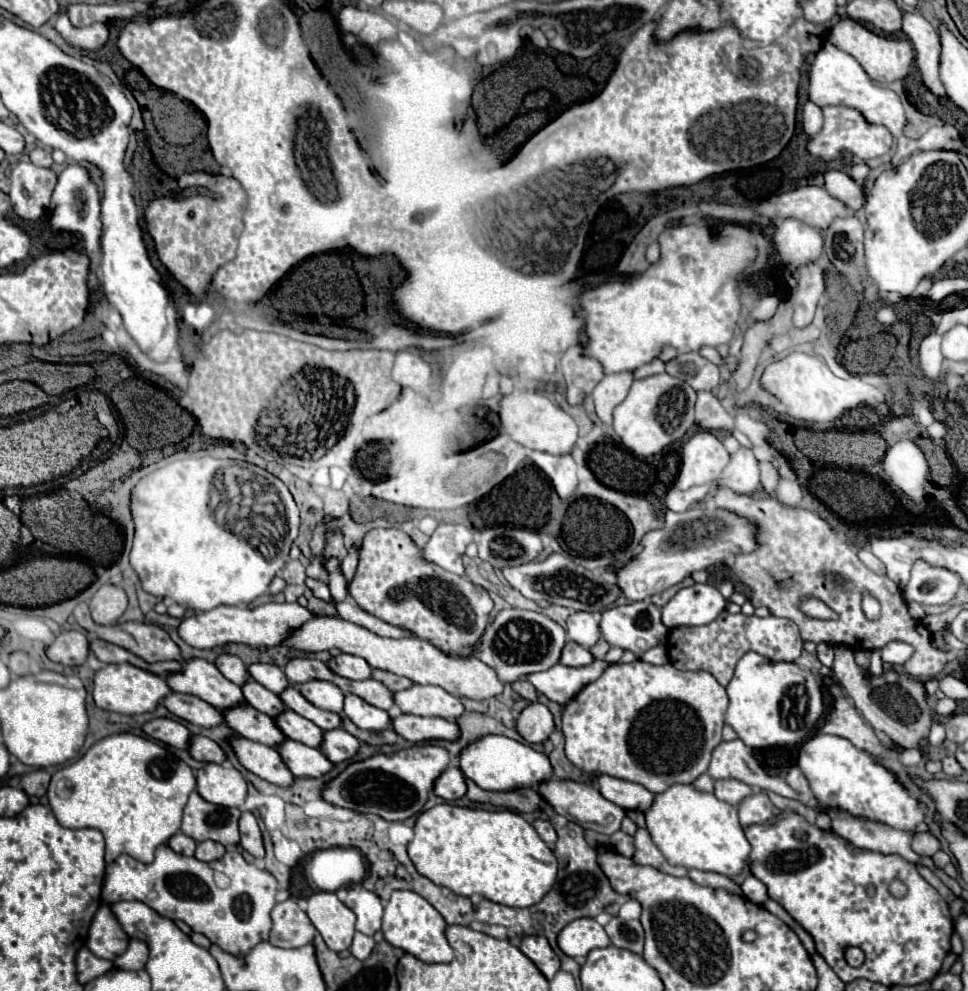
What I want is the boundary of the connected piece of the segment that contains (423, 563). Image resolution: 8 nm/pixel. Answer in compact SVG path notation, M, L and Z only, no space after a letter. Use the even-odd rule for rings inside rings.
M370 529L366 533L360 547L360 563L358 563L356 575L348 585L348 595L370 615L386 623L410 629L416 637L426 639L452 655L470 653L470 647L474 645L474 641L478 641L478 637L482 635L482 629L486 629L488 615L494 607L492 599L488 597L488 591L470 583L464 577L448 573L442 567L426 561L422 555L422 549L410 539L408 533L400 529Z

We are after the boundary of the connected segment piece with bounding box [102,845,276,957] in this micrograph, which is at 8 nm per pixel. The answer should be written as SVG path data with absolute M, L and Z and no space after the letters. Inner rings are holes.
M160 845L156 849L156 859L148 865L132 859L130 855L120 855L114 863L110 863L106 867L102 899L106 903L140 901L162 917L184 921L194 933L206 935L212 943L216 943L226 953L236 955L236 957L244 957L246 953L250 953L254 949L254 945L268 941L268 937L270 937L270 929L272 929L270 913L276 905L276 879L268 871L258 869L252 863L246 863L238 851L226 851L226 855L222 859L212 861L212 863L204 863L204 861L198 861L196 857L186 857L186 855L174 853L168 845ZM214 871L222 871L224 875L228 875L230 885L226 889L216 887Z

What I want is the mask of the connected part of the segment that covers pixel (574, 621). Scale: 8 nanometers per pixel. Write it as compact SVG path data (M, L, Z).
M576 611L566 621L566 633L568 633L568 639L588 649L600 639L598 619L588 611Z

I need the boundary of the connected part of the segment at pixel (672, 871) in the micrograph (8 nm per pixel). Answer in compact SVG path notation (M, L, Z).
M638 827L636 835L634 835L634 843L636 843L636 855L634 855L634 861L636 861L636 863L656 867L658 871L668 873L668 875L674 875L674 877L684 877L684 875L686 875L686 869L684 869L684 867L670 865L670 863L662 857L660 849L654 845L650 833L648 833L644 827Z

